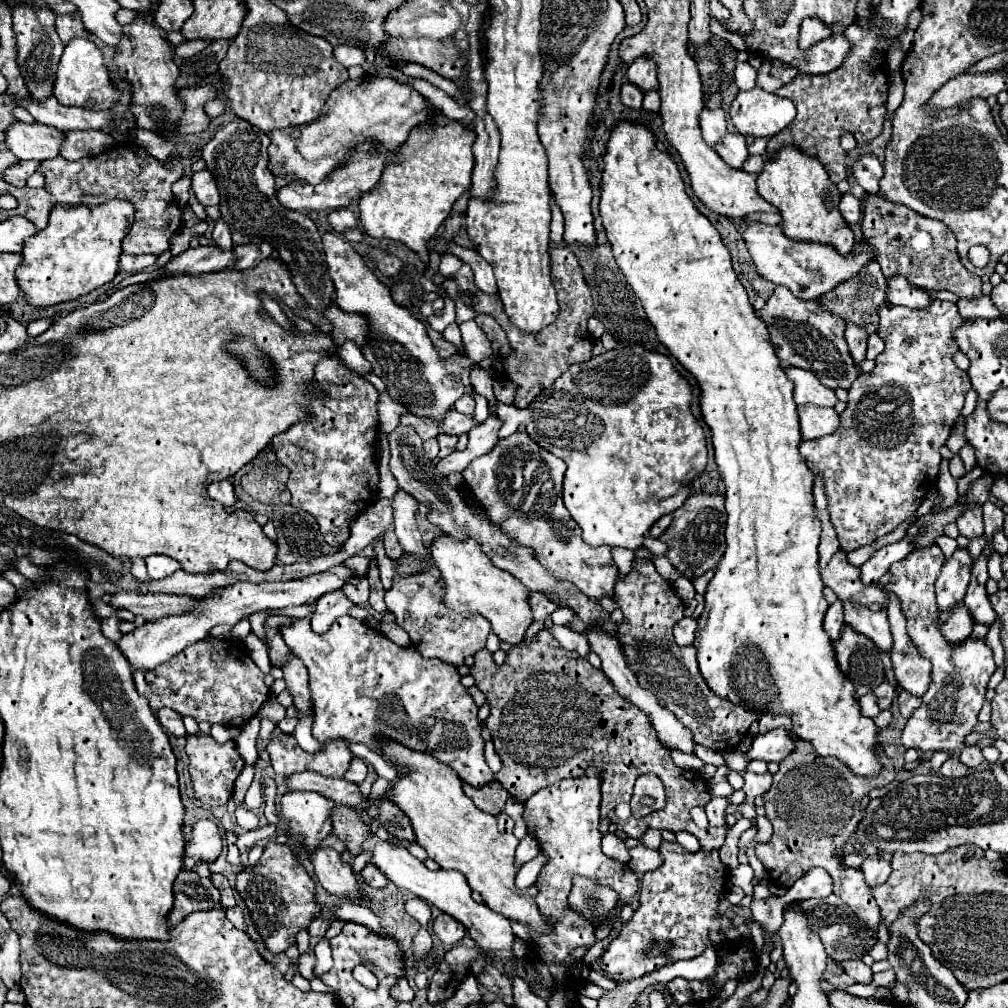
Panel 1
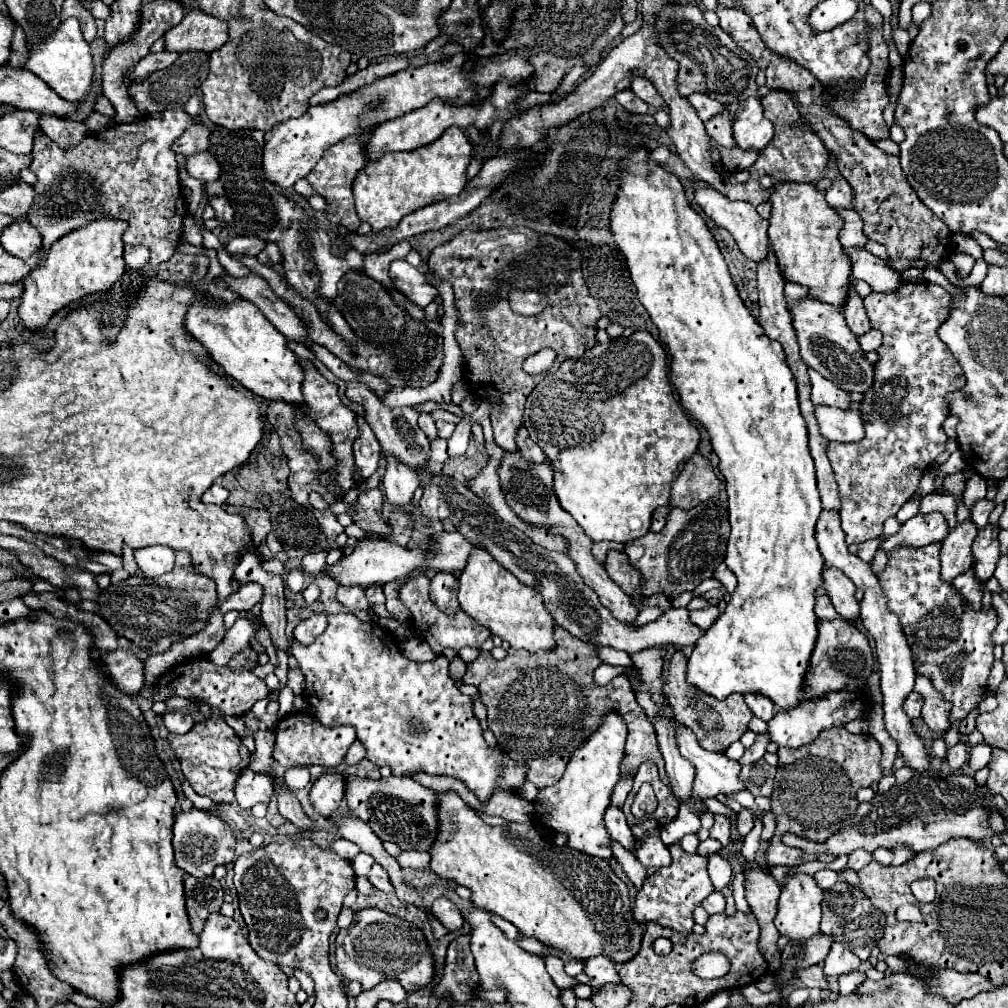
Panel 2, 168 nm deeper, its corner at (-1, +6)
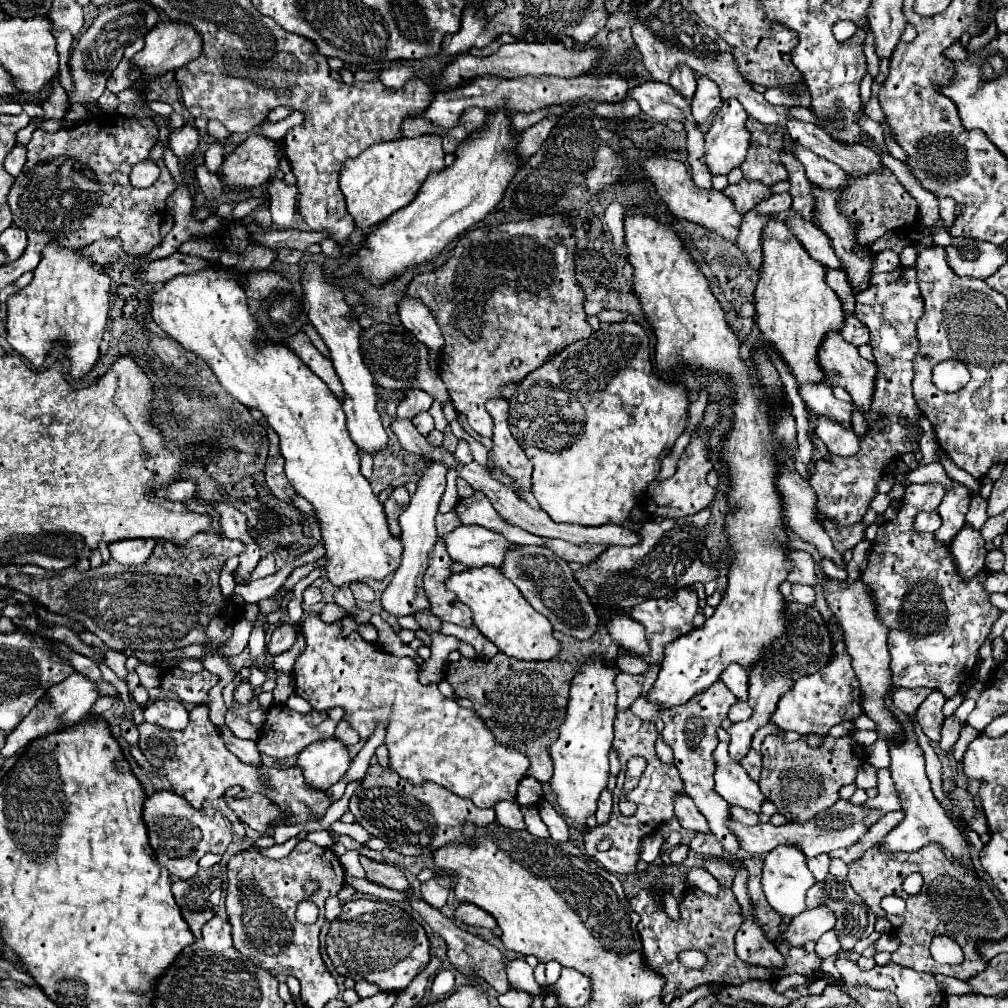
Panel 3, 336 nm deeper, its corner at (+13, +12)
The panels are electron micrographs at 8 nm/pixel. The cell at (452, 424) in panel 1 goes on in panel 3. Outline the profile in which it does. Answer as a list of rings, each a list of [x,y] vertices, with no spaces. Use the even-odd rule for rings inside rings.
[[[426,411],[426,413],[422,413],[422,415],[416,415],[414,419],[412,419],[412,423],[414,423],[414,427],[422,433],[422,435],[428,435],[432,429],[434,429],[434,419],[432,419],[432,415]]]

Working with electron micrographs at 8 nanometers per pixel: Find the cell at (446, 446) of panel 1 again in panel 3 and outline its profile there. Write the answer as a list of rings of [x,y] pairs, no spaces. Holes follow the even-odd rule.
[[[400,485],[392,491],[392,495],[388,497],[388,501],[384,503],[384,511],[386,511],[386,519],[388,519],[388,525],[390,525],[390,533],[394,537],[400,535],[400,525],[398,525],[398,517],[400,513],[408,507],[410,503],[410,493],[406,489],[406,485]]]

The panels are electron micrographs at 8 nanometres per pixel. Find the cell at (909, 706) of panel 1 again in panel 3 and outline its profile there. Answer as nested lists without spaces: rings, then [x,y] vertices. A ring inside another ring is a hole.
[[[896,689],[892,699],[894,699],[894,705],[906,713],[906,715],[914,715],[916,709],[920,707],[920,703],[930,695],[932,691],[930,689]]]

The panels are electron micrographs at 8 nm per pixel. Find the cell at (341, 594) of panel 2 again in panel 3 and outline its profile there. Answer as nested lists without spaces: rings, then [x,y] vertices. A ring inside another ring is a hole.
[[[310,585],[306,591],[304,591],[304,603],[310,607],[310,605],[316,605],[316,603],[320,603],[324,599],[324,595],[322,595],[322,589],[318,589],[318,587],[314,587],[314,585]]]

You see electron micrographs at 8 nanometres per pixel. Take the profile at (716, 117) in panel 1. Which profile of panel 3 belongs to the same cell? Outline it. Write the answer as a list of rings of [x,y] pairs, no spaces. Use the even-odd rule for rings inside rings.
[[[678,67],[678,71],[674,71],[674,75],[670,77],[670,85],[680,91],[680,95],[686,101],[692,101],[694,93],[696,93],[696,79],[694,75],[690,75],[690,67]]]

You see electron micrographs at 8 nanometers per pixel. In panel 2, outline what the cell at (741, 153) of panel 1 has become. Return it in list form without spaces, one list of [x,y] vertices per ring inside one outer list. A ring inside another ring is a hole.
[[[724,109],[724,113],[720,113],[720,117],[712,117],[712,121],[704,123],[706,133],[718,141],[724,147],[734,147],[734,137],[732,137],[732,123],[730,123],[730,115],[728,109]]]

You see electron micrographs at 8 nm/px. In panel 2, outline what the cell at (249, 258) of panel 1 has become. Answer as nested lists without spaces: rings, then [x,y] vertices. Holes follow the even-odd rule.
[[[268,243],[268,247],[258,255],[258,259],[264,265],[278,265],[278,263],[282,263],[282,253],[280,253],[280,249],[276,245]]]

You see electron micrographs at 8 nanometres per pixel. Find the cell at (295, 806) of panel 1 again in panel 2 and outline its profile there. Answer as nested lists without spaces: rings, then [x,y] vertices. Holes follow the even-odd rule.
[[[340,771],[322,773],[312,785],[310,801],[320,815],[332,817],[332,815],[336,815],[338,805],[344,799],[344,789],[346,789],[344,773],[340,773]]]

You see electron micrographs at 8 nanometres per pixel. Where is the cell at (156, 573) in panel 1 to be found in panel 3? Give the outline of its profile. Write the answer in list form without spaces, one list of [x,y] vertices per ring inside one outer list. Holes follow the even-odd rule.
[[[126,539],[126,541],[116,541],[108,545],[112,557],[122,563],[122,565],[142,565],[146,559],[152,557],[152,551],[156,547],[154,539]]]

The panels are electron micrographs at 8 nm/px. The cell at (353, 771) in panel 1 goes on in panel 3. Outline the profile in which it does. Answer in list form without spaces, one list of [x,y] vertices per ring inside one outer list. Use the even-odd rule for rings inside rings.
[[[340,721],[340,723],[338,723],[338,727],[336,727],[336,737],[340,737],[340,741],[344,741],[346,747],[356,745],[356,743],[360,741],[360,739],[358,739],[358,733],[356,733],[352,727],[348,727],[346,721]]]

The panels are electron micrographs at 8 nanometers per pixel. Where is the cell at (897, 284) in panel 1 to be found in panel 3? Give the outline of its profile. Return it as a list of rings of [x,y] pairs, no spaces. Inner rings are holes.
[[[788,211],[786,223],[794,231],[794,235],[798,235],[800,243],[808,249],[808,253],[810,253],[812,259],[820,261],[826,267],[842,269],[842,261],[838,259],[838,255],[834,253],[834,247],[832,247],[830,239],[826,237],[826,233],[818,225],[804,221],[802,215],[794,213],[794,211]]]

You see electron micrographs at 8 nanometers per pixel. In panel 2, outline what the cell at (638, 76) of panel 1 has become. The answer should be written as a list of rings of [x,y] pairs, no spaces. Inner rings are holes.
[[[636,77],[636,79],[632,81],[632,91],[634,91],[642,101],[646,101],[648,105],[652,105],[652,107],[656,107],[656,109],[666,109],[664,99],[658,95],[658,91],[654,89],[654,85],[652,85],[648,79]]]

